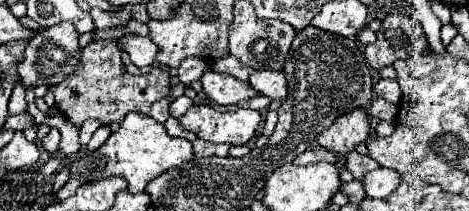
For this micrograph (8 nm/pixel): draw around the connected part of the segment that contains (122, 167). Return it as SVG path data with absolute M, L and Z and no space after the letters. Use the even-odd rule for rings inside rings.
M127 112L125 120L121 122L119 130L107 138L107 142L95 150L85 152L83 156L77 156L71 164L71 176L81 178L83 182L93 182L107 176L125 176L129 186L127 190L137 194L143 192L145 186L157 178L159 174L167 172L169 168L175 168L179 164L195 160L193 144L185 138L171 138L165 130L165 124L153 120L151 116L145 116L141 112Z

